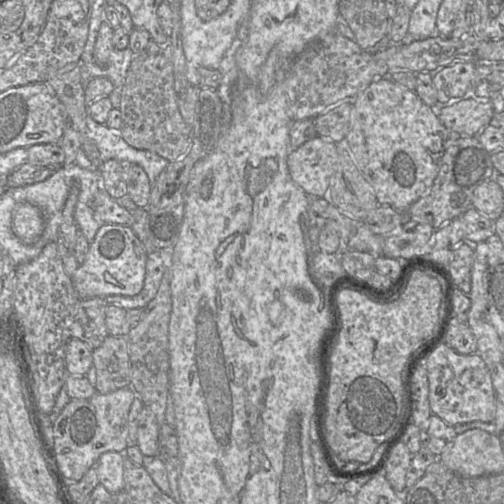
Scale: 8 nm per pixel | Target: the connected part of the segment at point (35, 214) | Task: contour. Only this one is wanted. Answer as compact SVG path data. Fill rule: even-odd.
M28 202L16 204L12 212L12 230L25 243L34 243L43 234L45 217L35 205Z

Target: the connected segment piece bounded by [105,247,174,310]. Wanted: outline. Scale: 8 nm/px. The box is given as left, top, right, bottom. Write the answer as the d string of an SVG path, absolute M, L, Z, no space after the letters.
M173 247L161 252L156 251L148 255L144 285L141 292L135 296L112 295L105 297L109 304L117 305L125 310L132 308L145 308L155 297L166 268L171 268Z

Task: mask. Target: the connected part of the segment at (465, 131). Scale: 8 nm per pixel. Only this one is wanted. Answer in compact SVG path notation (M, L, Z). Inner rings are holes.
M474 95L471 97L463 97L460 100L454 100L447 103L436 104L433 106L436 108L436 113L442 124L449 130L458 133L462 137L471 137L477 135L482 129L490 125L490 121L495 114L494 105L490 98L477 97Z

